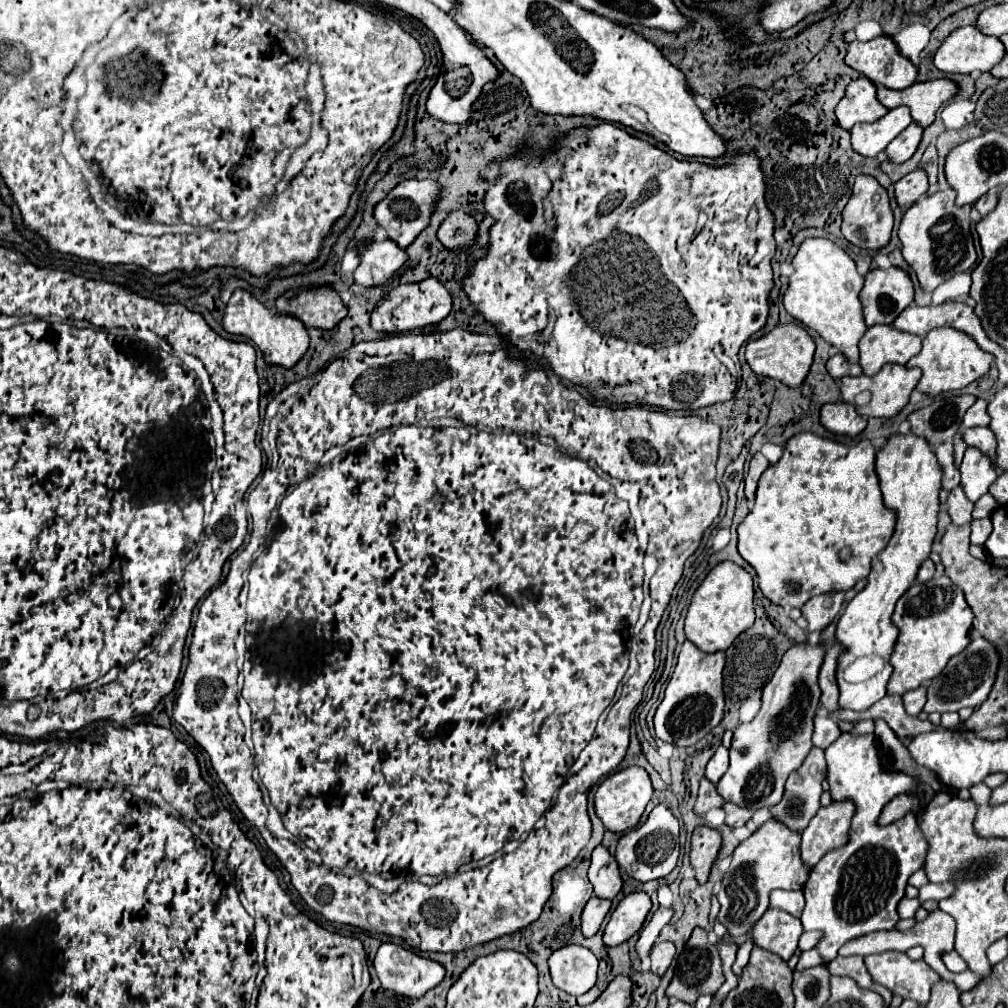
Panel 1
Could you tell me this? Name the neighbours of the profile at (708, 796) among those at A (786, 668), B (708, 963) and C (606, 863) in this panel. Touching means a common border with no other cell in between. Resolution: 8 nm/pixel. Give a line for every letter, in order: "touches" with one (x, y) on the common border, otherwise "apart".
A: touches (719, 793)
B: apart
C: apart

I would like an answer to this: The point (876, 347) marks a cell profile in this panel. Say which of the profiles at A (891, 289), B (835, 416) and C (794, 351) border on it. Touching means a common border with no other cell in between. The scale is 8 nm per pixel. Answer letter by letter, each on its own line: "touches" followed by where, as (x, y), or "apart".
A: touches (880, 323)
B: apart
C: apart

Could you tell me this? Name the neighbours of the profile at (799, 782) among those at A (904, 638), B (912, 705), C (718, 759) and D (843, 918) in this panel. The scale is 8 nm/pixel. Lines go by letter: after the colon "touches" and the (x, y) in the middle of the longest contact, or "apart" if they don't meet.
A: apart
B: apart
C: apart
D: touches (826, 763)

